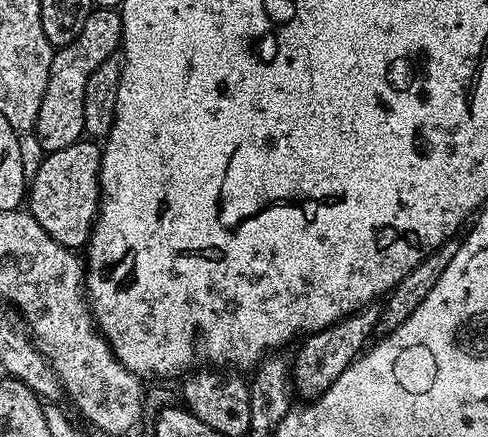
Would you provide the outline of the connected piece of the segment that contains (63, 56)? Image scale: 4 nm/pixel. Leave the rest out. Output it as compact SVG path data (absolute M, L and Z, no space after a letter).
M93 7L82 26L82 34L78 34L78 38L64 48L53 51L50 78L46 82L46 94L42 94L42 110L38 110L34 129L45 153L62 150L62 146L70 146L85 135L82 102L86 94L86 82L90 74L94 74L94 70L106 62L106 58L117 55L122 44L121 34L122 22L117 9Z

